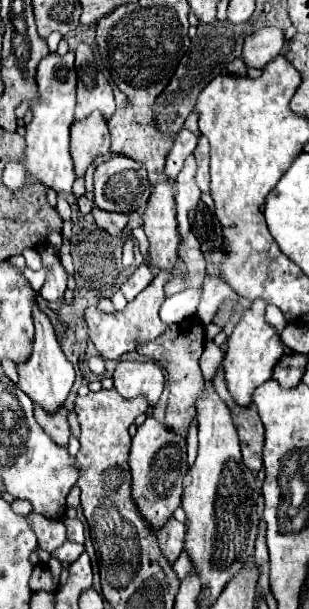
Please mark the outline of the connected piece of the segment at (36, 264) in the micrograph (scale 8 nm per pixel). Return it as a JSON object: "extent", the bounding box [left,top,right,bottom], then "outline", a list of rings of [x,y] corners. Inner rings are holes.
{"extent":[22,249,42,270],"outline":[[[26,249],[22,252],[22,256],[26,258],[26,266],[30,270],[40,270],[42,268],[42,260],[40,260],[40,254],[36,252],[36,249]]]}

